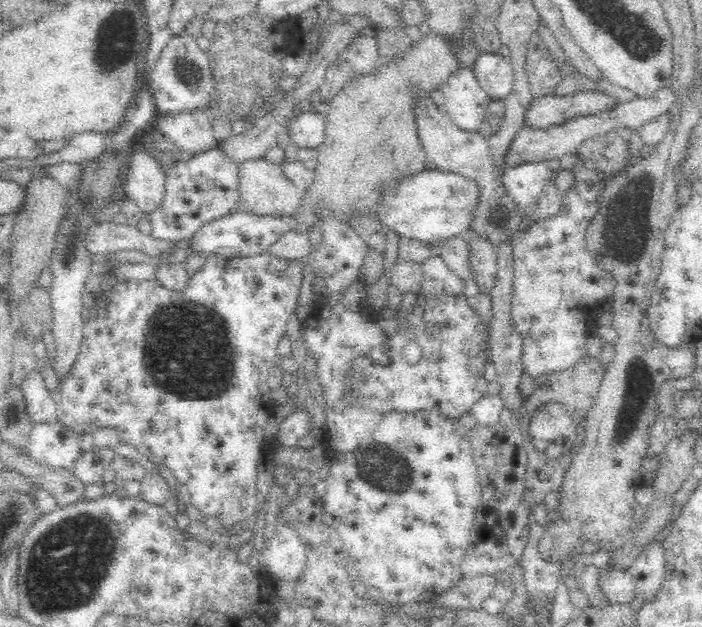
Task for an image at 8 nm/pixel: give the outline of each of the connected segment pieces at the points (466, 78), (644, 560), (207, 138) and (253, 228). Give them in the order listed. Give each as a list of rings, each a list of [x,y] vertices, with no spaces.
[[[454,68],[440,86],[444,95],[441,108],[462,130],[478,131],[485,119],[491,98],[480,86],[473,68]]]
[[[650,541],[628,571],[636,583],[637,596],[641,602],[656,602],[666,574],[665,553],[661,543]]]
[[[194,111],[193,114],[158,114],[153,124],[155,132],[175,146],[181,157],[194,157],[218,148],[211,121]]]
[[[242,210],[230,212],[228,215],[213,220],[210,224],[203,226],[192,237],[192,240],[186,242],[194,253],[203,255],[216,254],[224,257],[252,256],[264,253],[268,248],[284,232],[294,226],[294,219],[290,217],[259,217],[251,215]]]

